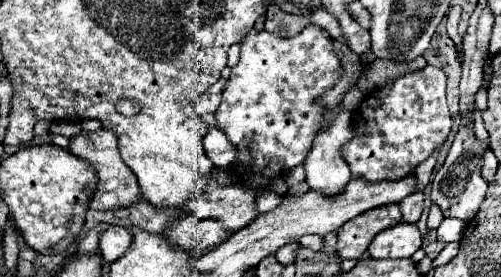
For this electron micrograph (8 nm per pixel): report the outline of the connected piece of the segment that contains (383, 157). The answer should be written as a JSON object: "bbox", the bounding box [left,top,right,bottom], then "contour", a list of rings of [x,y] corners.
{"bbox":[340,66,452,184],"contour":[[[434,66],[400,76],[392,84],[366,94],[354,110],[352,120],[352,136],[340,150],[340,156],[350,166],[352,178],[362,178],[372,184],[400,180],[438,150],[450,134],[452,118],[446,104],[446,76]]]}

